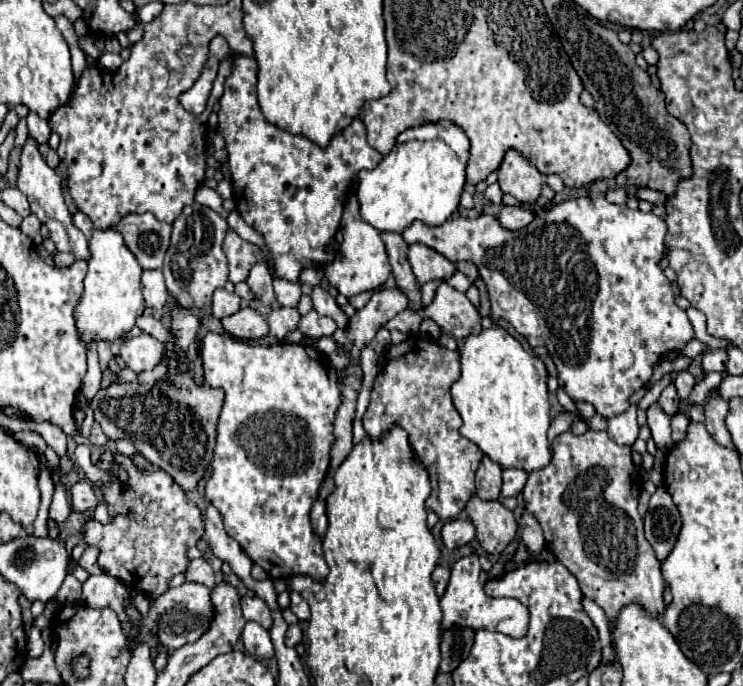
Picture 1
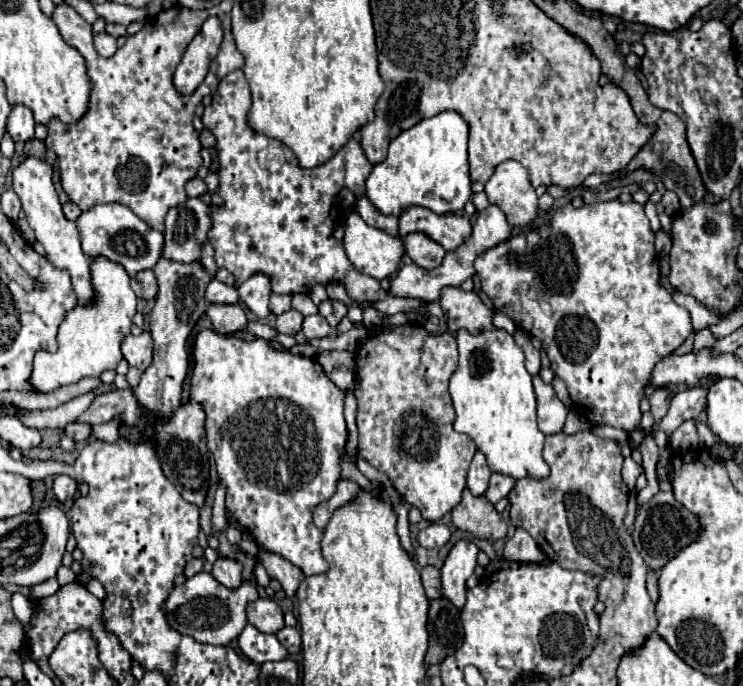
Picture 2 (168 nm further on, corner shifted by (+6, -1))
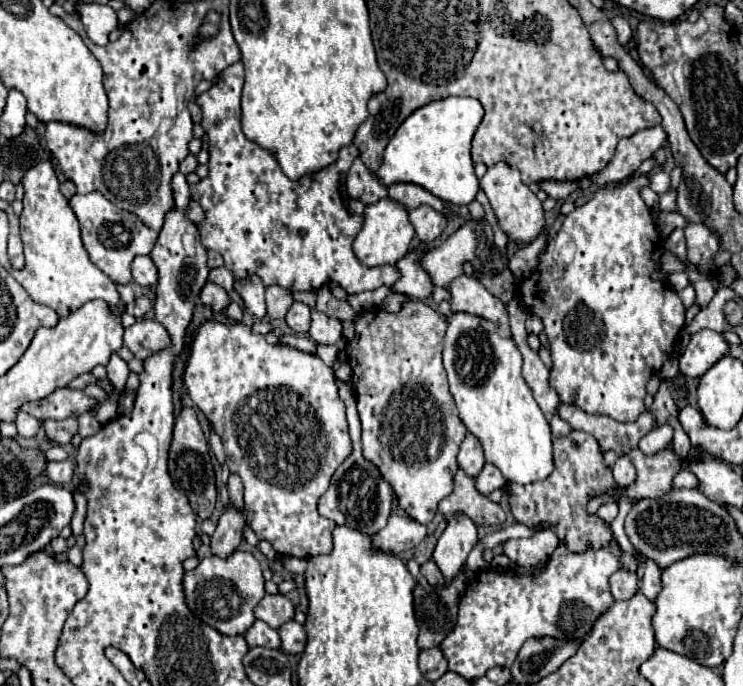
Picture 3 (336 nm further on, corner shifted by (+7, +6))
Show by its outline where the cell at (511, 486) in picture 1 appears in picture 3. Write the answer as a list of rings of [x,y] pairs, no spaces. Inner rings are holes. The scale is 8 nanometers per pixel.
[[[485,463],[485,467],[481,469],[481,473],[475,477],[475,483],[477,483],[475,487],[477,487],[477,491],[479,491],[481,495],[489,495],[491,491],[501,489],[507,481],[503,479],[501,471],[499,471],[495,465]]]

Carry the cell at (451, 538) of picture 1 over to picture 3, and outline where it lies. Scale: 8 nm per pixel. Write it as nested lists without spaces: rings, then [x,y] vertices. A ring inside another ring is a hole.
[[[391,515],[387,527],[381,529],[379,533],[371,535],[371,547],[375,551],[399,555],[399,553],[405,553],[405,551],[413,549],[415,545],[419,545],[425,539],[425,535],[427,535],[425,525],[421,525],[413,519]]]

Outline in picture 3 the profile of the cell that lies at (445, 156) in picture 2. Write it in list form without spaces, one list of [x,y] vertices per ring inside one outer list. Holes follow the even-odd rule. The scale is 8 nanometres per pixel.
[[[445,97],[415,109],[391,137],[377,171],[381,185],[415,183],[445,203],[469,205],[479,181],[471,161],[471,139],[483,121],[483,105],[473,97]]]

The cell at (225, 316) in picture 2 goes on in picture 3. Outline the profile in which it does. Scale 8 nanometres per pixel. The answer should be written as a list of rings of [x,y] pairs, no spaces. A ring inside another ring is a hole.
[[[207,281],[207,283],[203,285],[199,297],[201,297],[201,303],[207,305],[207,307],[211,307],[215,313],[221,313],[221,311],[227,307],[227,303],[229,303],[227,291],[221,289],[219,285],[215,285],[213,281]]]

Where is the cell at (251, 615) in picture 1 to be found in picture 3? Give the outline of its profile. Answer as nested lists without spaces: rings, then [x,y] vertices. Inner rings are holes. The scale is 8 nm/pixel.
[[[277,593],[277,595],[265,595],[257,609],[255,609],[255,617],[265,621],[269,627],[279,629],[285,621],[293,619],[295,615],[295,607],[291,603],[291,599],[287,599],[285,595]]]

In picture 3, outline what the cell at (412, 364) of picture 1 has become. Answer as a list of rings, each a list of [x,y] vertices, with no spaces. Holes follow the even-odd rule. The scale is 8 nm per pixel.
[[[407,299],[397,313],[373,309],[355,319],[355,337],[347,343],[347,359],[353,369],[351,383],[357,395],[357,411],[363,427],[363,453],[395,489],[399,507],[417,523],[431,523],[437,503],[453,491],[457,449],[467,427],[457,417],[455,399],[449,393],[447,373],[441,363],[447,319],[423,301]]]

